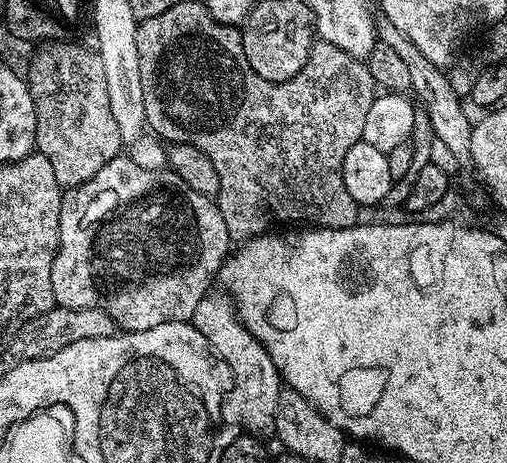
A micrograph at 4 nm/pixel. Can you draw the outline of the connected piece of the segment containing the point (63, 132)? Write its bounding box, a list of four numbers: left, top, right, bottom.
[28,40,124,190]

